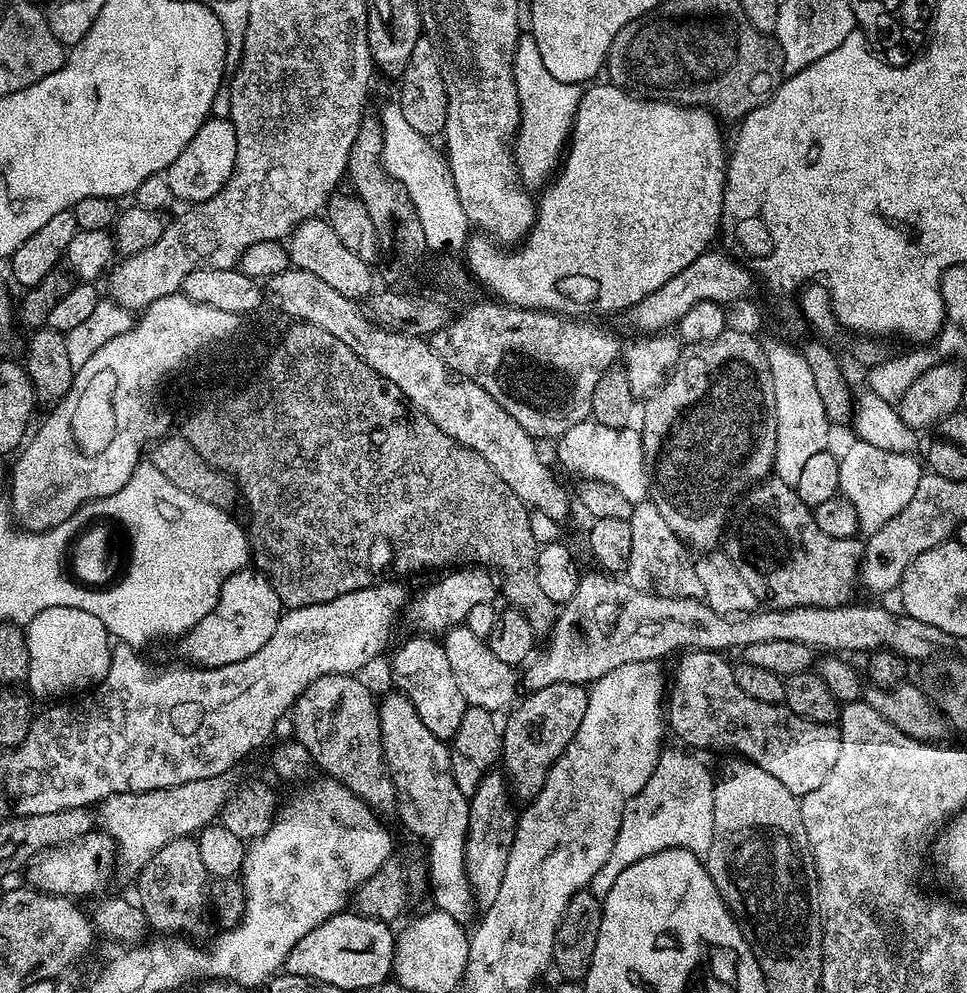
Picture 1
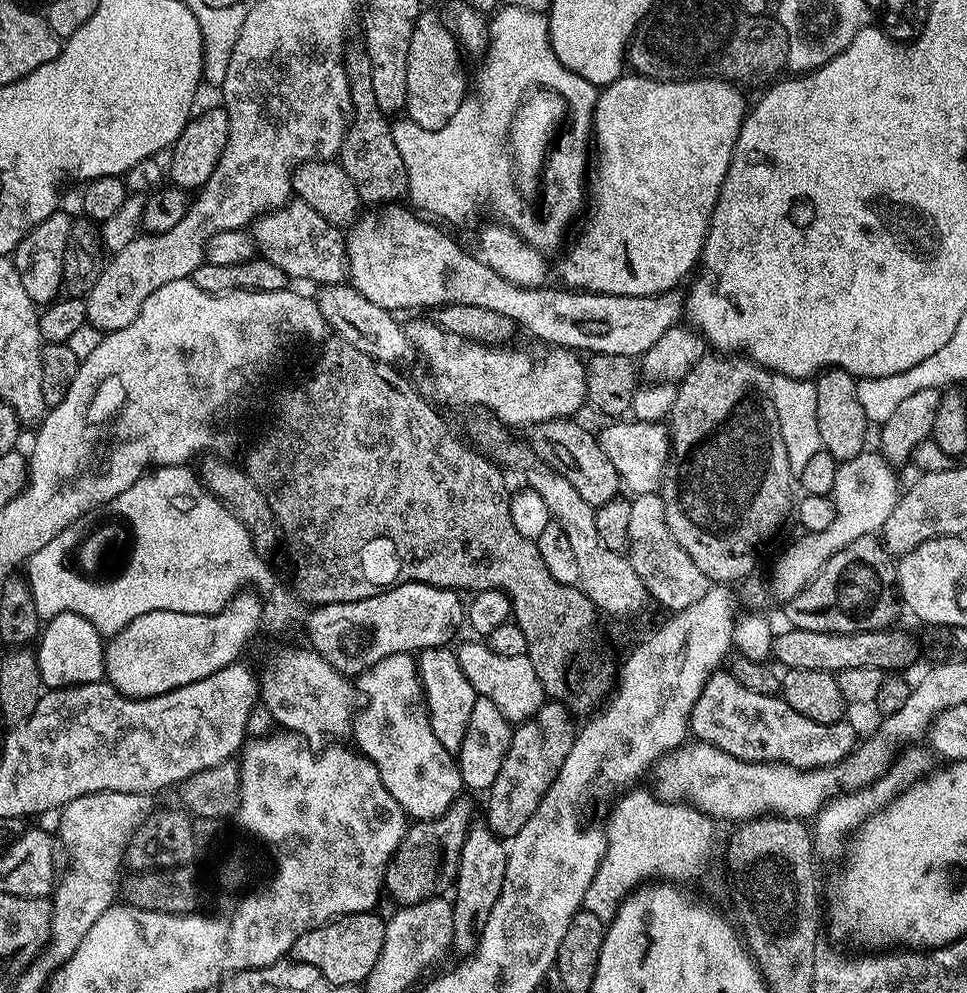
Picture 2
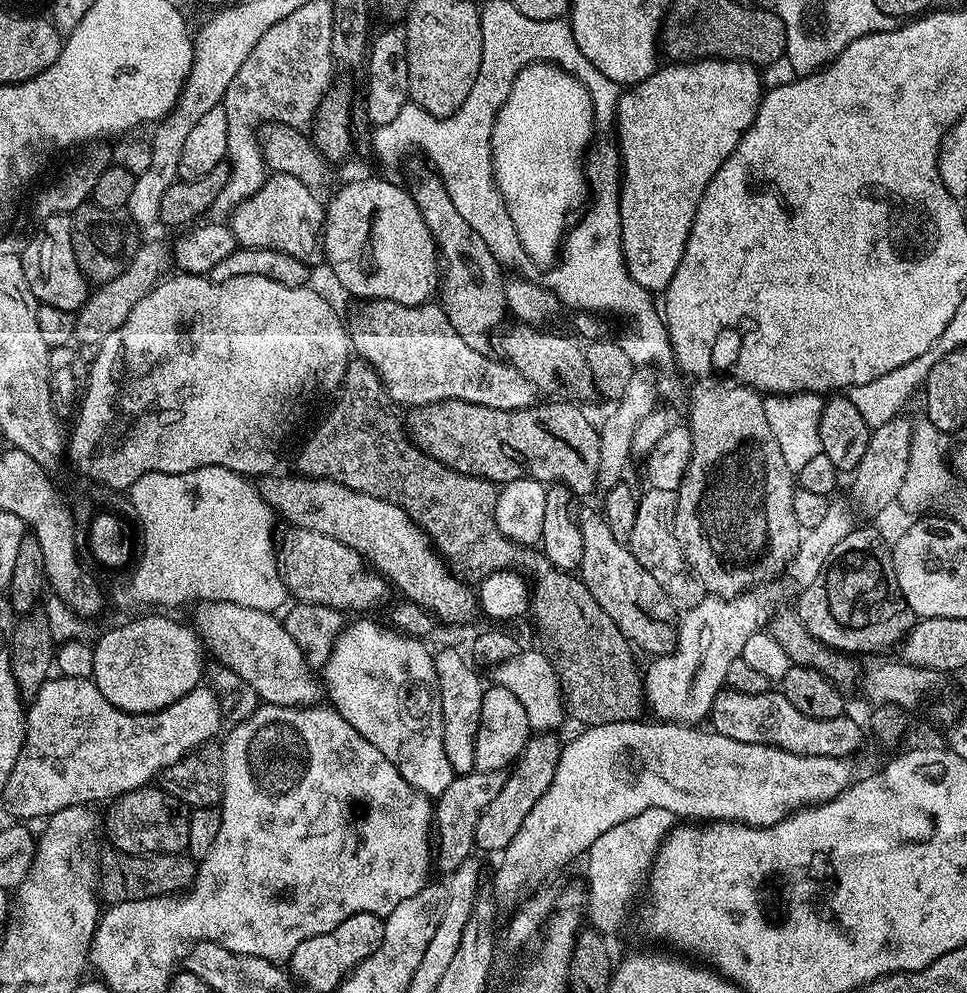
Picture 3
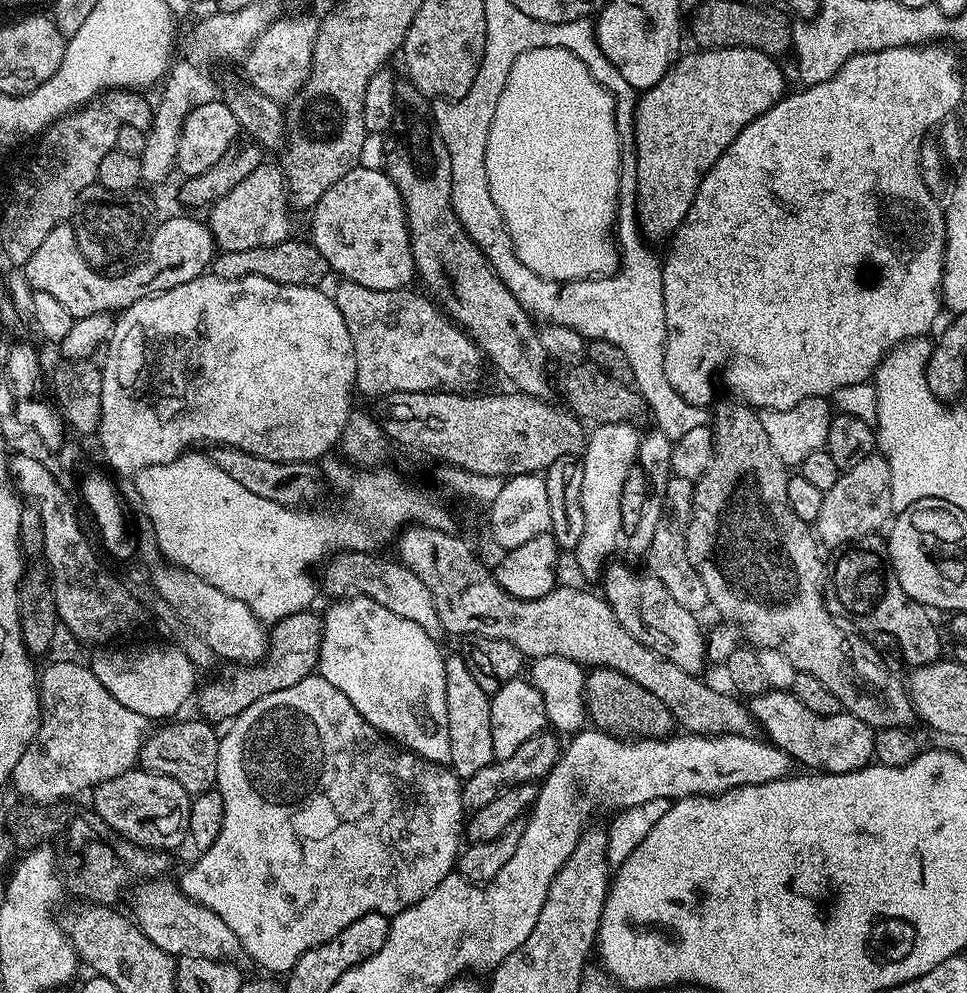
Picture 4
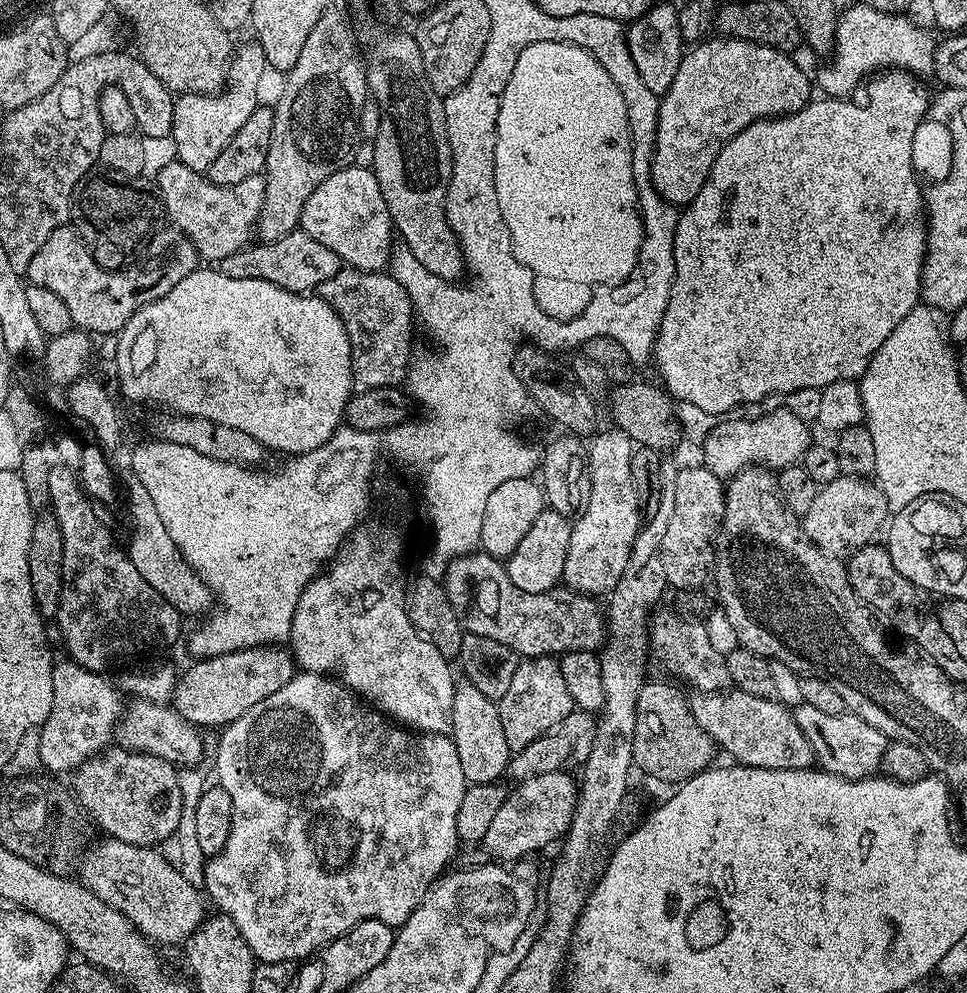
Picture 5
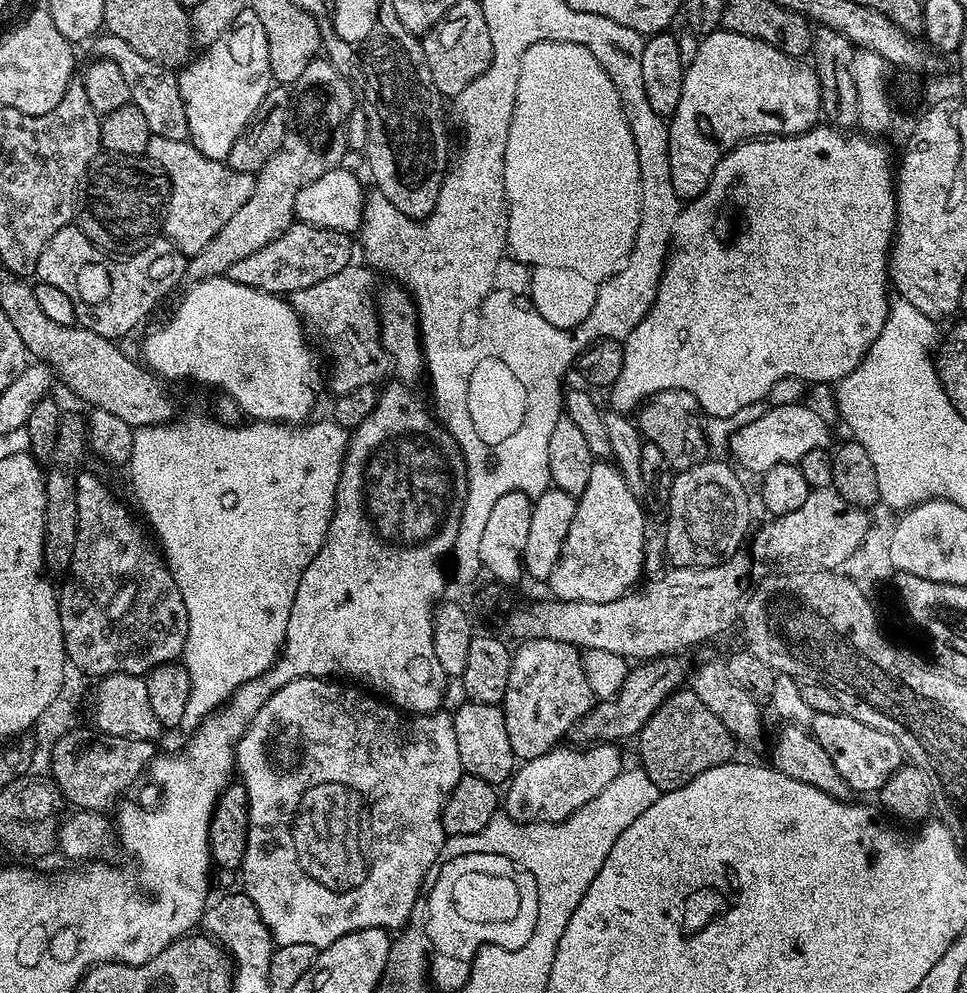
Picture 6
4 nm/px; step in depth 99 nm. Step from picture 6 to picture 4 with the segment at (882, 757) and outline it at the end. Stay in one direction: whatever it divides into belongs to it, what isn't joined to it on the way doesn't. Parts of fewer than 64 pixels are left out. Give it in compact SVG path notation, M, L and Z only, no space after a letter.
M769 690L760 696L751 697L750 711L753 721L761 728L763 735L777 748L781 748L797 765L805 764L805 769L825 772L853 772L866 768L873 763L876 755L876 732L862 718L851 716L849 712L840 711L838 714L823 716L814 714L814 710L806 710L798 698L789 691Z

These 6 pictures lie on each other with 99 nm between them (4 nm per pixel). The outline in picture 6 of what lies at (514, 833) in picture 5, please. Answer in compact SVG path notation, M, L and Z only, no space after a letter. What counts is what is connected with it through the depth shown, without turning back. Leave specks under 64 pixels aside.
M616 744L564 747L557 746L551 752L542 754L538 758L523 761L516 771L512 773L511 780L507 781L506 784L508 793L505 791L502 796L503 811L511 820L519 820L521 822L565 820L567 816L574 814L574 810L586 806L586 802L590 802L590 798L602 794L602 790L606 790L606 786L610 786L610 782L614 782L614 778L618 778L618 774L622 770L619 747Z

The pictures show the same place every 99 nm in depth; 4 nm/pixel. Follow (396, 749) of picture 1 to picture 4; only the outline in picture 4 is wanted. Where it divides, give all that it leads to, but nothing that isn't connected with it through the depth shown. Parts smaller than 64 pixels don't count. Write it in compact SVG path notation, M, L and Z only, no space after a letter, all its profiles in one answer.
M359 594L340 598L322 612L324 633L320 643L318 674L338 686L354 702L354 710L370 722L389 741L415 752L431 764L447 765L450 761L450 722L446 714L445 653L440 653L437 641L414 622L398 618L386 606Z

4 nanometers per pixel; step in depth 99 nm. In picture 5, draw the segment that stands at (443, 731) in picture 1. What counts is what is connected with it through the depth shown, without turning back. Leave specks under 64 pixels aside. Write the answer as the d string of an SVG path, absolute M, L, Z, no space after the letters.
M463 678L456 680L452 699L452 730L450 733L458 750L458 762L462 762L462 774L469 785L494 784L508 770L510 753L506 746L506 734L502 731L502 718L497 701L486 698L478 686Z

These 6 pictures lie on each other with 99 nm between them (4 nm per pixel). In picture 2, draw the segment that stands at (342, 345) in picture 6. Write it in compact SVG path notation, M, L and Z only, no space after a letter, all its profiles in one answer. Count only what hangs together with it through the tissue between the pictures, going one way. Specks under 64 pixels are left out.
M432 318L416 320L407 329L408 339L417 353L424 355L428 363L428 372L432 375L432 384L436 392L448 404L469 404L472 408L489 408L501 424L533 424L539 426L551 420L563 420L575 417L580 407L585 407L588 399L585 361L573 349L549 347L539 356L535 351L528 351L528 358L518 354L518 346L493 346L479 344L458 334L448 333L435 323Z

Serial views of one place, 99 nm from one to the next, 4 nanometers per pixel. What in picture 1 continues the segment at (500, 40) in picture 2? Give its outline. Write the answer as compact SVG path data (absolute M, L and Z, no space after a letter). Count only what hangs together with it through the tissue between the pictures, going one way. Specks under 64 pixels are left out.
M530 34L521 35L517 41L512 70L520 103L520 127L514 137L516 171L525 189L539 189L561 163L562 153L572 134L572 119L578 110L582 88L579 84L558 82L558 78L546 70L542 54L538 54L538 46Z

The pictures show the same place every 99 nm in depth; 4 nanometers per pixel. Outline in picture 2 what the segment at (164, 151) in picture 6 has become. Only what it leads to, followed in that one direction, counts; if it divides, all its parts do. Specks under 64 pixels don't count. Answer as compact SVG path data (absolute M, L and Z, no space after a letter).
M296 198L281 208L265 212L250 228L256 239L259 255L274 262L293 281L309 280L315 286L342 284L348 280L348 246L346 236L339 227L333 227L328 220Z

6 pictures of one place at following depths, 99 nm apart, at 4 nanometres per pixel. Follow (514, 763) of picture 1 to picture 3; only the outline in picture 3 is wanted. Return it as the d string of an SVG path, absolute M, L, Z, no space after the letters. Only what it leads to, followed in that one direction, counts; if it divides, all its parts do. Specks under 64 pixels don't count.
M536 734L528 739L522 754L508 772L502 790L498 790L494 802L490 802L490 806L482 810L482 818L478 818L478 830L474 830L474 838L479 851L500 854L510 846L510 842L514 842L514 834L522 830L522 822L526 822L538 798L542 798L542 794L550 790L550 782L554 782L554 770L558 770L561 747L562 740L556 734Z

